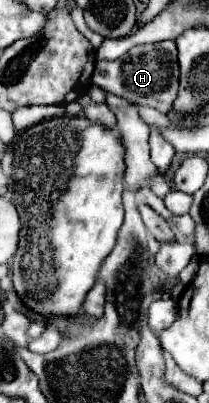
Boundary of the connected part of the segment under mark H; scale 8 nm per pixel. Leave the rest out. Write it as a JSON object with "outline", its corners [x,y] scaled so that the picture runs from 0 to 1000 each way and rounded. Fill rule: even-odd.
{"outline":[[[828,104],[722,109],[713,134],[675,134],[665,144],[560,144],[560,149],[474,149],[455,159],[455,179],[435,203],[483,213],[502,228],[608,243],[636,258],[722,263],[780,283],[818,273],[818,258],[847,238],[856,218],[856,159],[847,159],[847,119]]]}

